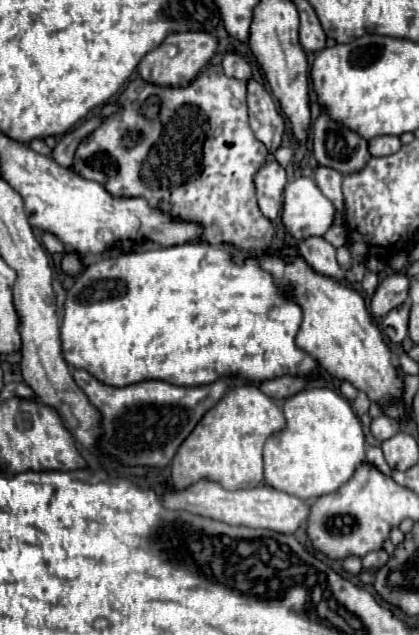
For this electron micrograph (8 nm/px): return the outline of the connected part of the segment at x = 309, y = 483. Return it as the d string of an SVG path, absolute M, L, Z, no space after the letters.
M307 388L287 398L283 406L287 428L265 442L265 482L301 500L337 492L353 472L367 462L365 434L345 396L329 388Z

